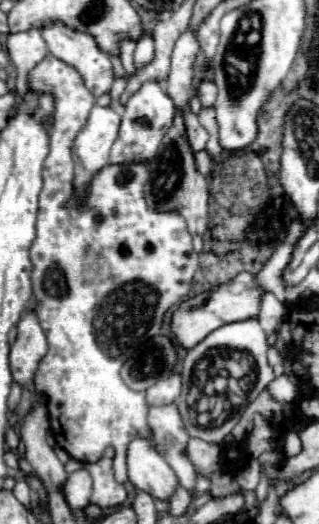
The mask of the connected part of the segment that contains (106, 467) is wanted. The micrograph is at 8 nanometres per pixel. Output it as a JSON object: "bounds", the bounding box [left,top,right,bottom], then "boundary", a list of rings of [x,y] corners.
{"bounds":[84,448,128,508],"boundary":[[[108,448],[98,462],[84,464],[84,468],[94,480],[94,490],[90,498],[92,504],[98,504],[100,508],[120,508],[128,500],[126,486],[118,484],[112,474],[112,448]]]}

